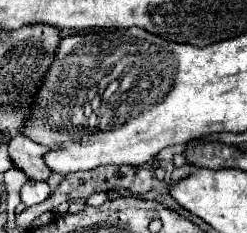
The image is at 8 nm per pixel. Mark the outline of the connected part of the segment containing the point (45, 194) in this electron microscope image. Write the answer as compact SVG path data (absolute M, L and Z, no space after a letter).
M28 179L26 185L20 191L20 197L28 207L34 207L34 205L38 205L38 203L42 203L42 201L46 201L50 197L50 187L48 187L46 181Z

